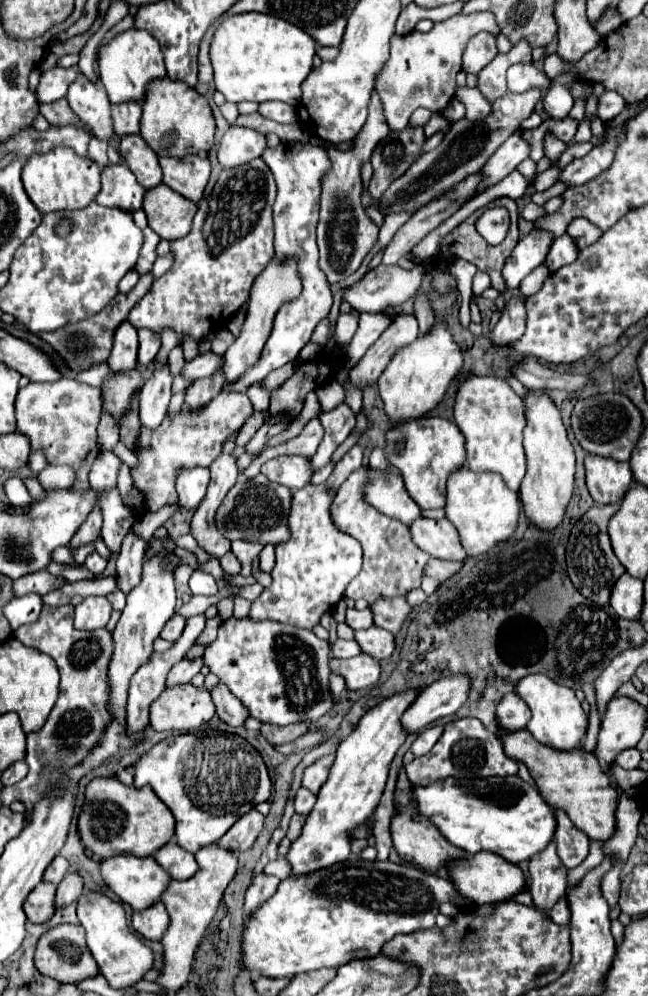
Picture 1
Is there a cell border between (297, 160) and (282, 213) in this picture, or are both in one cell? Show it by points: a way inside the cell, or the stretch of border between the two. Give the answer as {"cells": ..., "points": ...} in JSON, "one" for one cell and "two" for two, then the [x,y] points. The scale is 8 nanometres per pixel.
{"cells":"one","points":[[304,209]]}

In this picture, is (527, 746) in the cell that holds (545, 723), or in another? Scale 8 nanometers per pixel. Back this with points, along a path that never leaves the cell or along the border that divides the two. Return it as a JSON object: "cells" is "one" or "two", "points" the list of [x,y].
{"cells":"two","points":[[526,728],[532,733],[532,736],[535,737],[535,739],[540,744],[546,745],[547,747],[552,747],[554,750],[571,752],[582,748]]}

